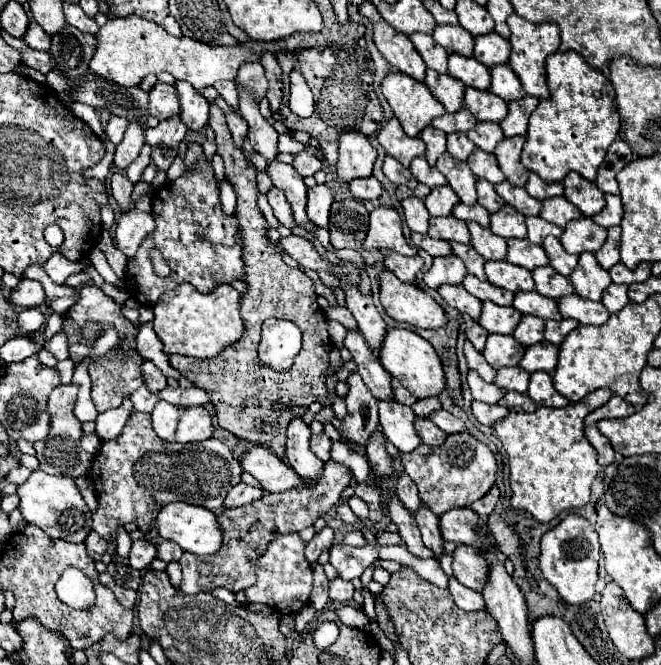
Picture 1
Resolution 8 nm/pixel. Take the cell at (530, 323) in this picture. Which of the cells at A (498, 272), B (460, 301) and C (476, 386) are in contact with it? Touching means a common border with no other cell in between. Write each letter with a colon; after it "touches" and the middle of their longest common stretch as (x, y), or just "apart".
A: apart
B: apart
C: apart

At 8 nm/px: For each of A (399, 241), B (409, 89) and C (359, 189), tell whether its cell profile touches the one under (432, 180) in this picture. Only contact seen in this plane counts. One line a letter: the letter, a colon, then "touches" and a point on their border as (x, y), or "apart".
A: apart
B: apart
C: apart

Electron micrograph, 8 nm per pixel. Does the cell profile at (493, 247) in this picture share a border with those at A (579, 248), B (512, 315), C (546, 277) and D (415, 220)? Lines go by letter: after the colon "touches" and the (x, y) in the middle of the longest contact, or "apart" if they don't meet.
A: apart
B: apart
C: apart
D: apart

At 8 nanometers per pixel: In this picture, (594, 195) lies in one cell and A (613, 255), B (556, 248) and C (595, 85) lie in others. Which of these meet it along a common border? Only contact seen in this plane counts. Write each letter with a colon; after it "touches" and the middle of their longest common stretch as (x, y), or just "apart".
A: apart
B: apart
C: touches (579, 175)

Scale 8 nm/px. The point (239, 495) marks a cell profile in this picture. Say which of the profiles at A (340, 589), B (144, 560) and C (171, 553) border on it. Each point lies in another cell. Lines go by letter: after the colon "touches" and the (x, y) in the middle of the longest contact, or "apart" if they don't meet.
A: apart
B: apart
C: apart

